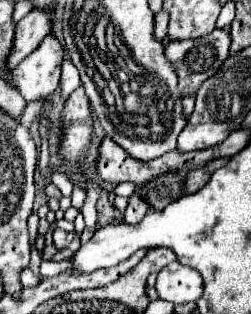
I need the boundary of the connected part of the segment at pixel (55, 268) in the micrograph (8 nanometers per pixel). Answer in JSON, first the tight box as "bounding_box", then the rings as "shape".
{"bounding_box":[41,254,75,276],"shape":[[[75,254],[69,256],[69,260],[61,260],[61,262],[41,262],[41,276],[55,276],[59,272],[63,272],[67,266],[71,266],[71,260],[75,258]]]}

